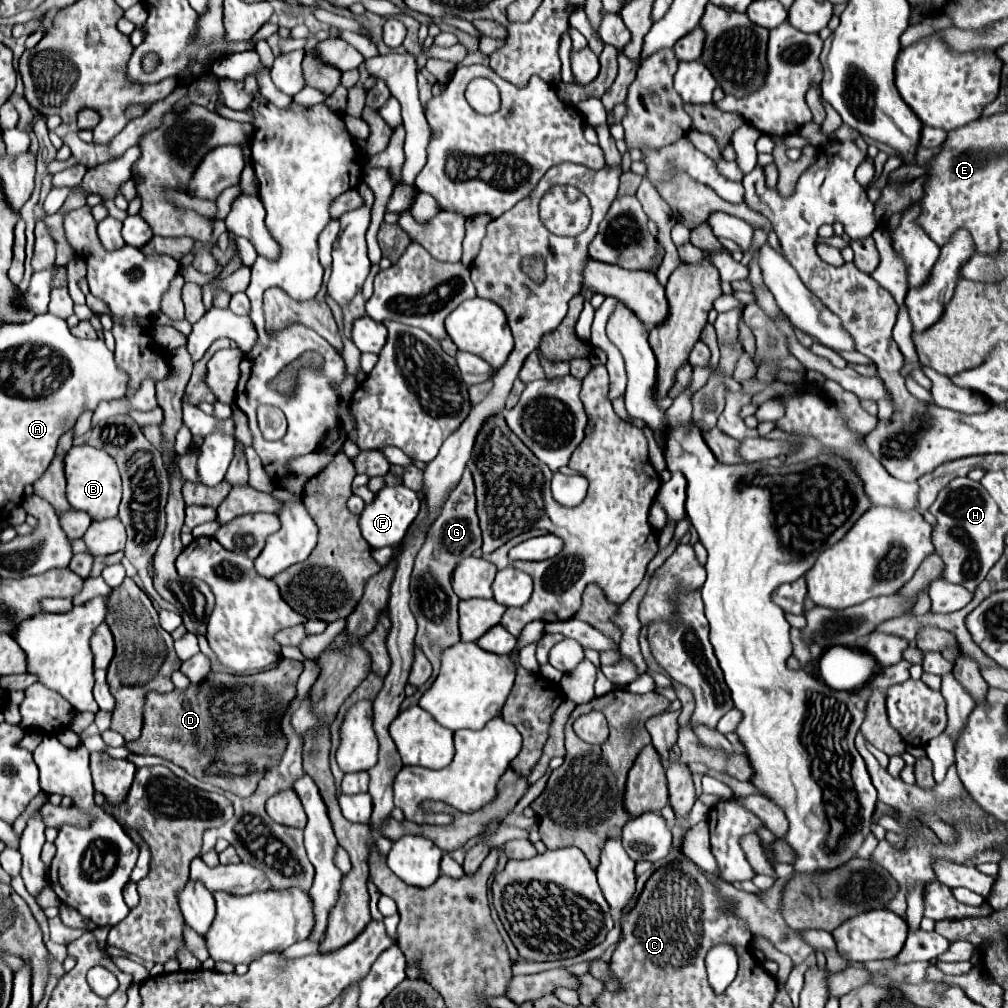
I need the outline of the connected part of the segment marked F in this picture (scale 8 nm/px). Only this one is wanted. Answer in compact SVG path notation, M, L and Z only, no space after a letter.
M386 486L376 494L372 504L364 506L360 520L358 520L358 526L360 526L364 540L372 548L382 548L382 546L394 548L406 536L406 530L414 522L414 518L418 516L418 510L420 510L420 500L418 500L414 490L410 490L406 486Z

